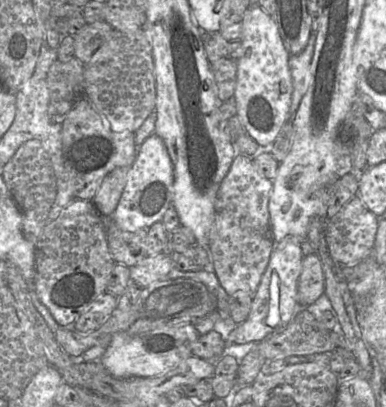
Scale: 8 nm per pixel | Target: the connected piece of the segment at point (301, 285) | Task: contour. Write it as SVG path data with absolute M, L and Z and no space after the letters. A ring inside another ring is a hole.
M316 253L304 256L298 280L298 304L308 306L314 303L323 293L324 275L320 258Z

